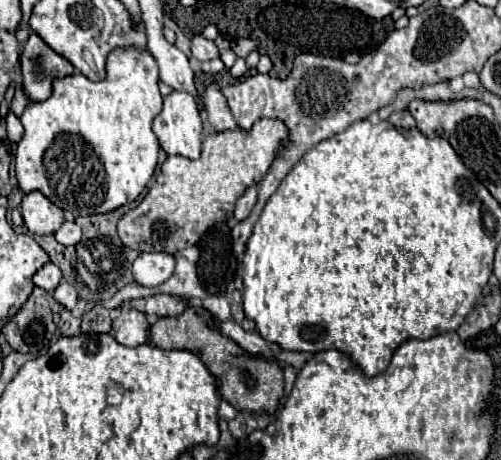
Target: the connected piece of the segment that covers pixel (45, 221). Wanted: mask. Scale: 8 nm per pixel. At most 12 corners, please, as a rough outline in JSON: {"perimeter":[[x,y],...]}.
{"perimeter":[[41,192],[23,196],[21,214],[31,234],[55,234],[63,210]]}

